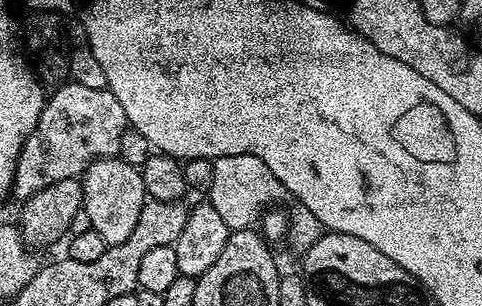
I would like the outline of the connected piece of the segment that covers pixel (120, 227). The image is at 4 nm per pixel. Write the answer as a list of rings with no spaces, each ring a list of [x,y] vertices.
[[[102,157],[97,159],[82,175],[83,208],[89,211],[90,222],[97,235],[108,245],[125,243],[137,227],[141,207],[149,199],[145,191],[143,175],[138,165],[125,163],[122,157]]]

